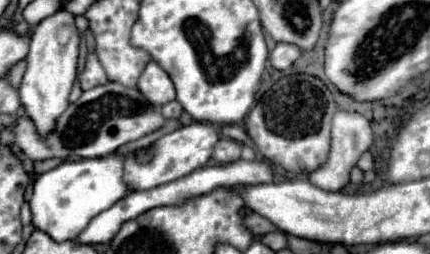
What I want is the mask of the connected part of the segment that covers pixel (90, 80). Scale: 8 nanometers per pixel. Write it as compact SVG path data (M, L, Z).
M91 30L85 32L85 44L87 44L87 60L85 60L83 72L79 74L81 90L89 90L89 88L95 88L99 84L107 84L109 82L99 58L95 56L95 38L93 38Z

